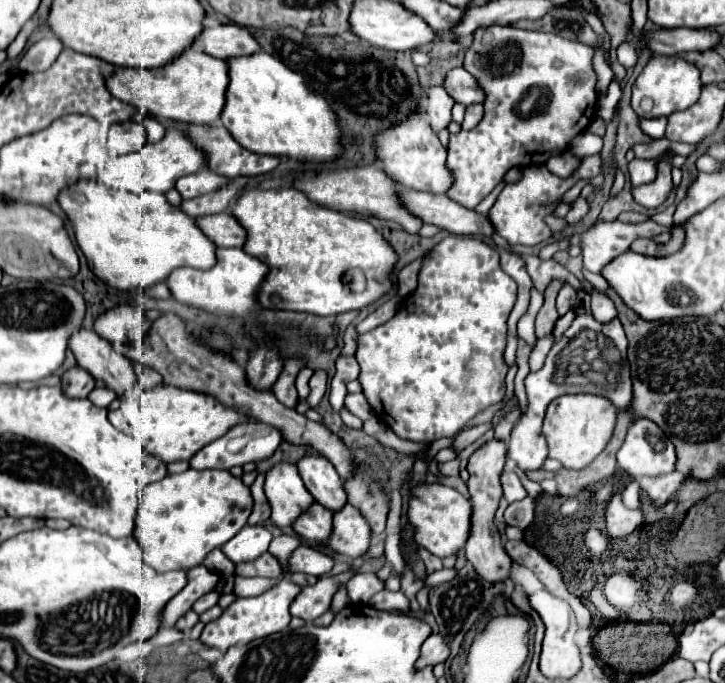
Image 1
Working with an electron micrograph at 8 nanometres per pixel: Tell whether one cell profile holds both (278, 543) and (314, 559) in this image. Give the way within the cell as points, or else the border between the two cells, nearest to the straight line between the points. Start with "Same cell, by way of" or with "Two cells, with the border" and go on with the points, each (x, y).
Two cells, with the border (289, 571), (289, 559), (292, 557), (293, 551), (296, 551), (302, 544)

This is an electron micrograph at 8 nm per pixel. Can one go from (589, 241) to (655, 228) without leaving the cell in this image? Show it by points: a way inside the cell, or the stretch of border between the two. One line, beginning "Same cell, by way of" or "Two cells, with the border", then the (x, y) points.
Same cell, by way of (622, 230)

